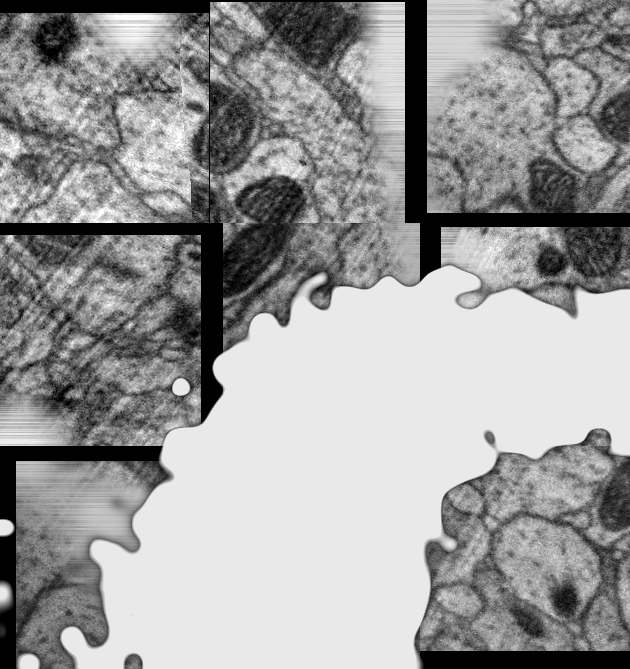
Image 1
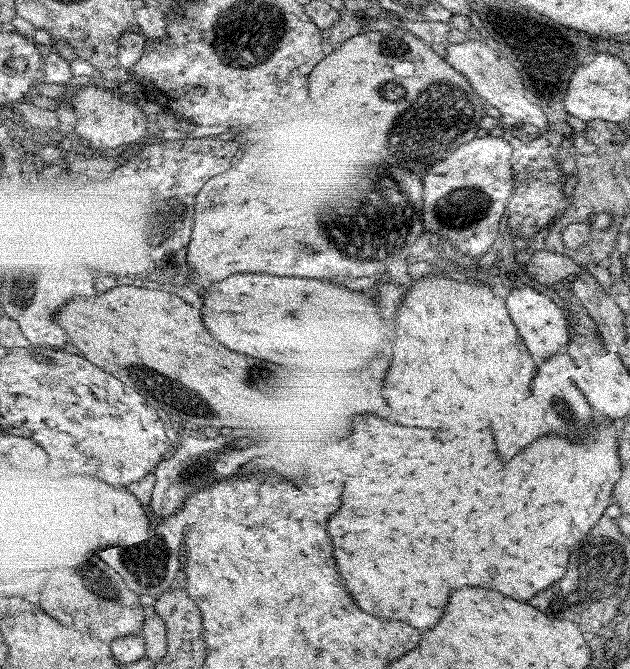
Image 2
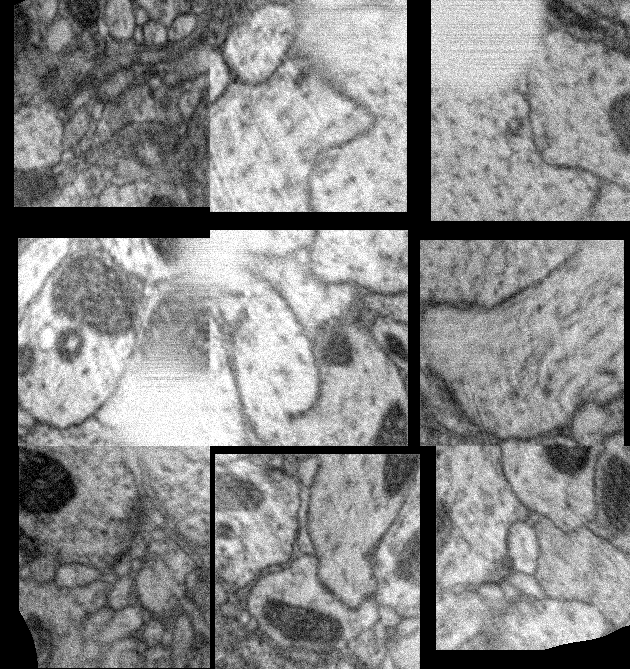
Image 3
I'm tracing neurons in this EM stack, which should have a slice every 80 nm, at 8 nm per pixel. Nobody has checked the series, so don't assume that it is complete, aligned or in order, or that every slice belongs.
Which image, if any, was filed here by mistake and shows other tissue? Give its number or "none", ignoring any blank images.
none

